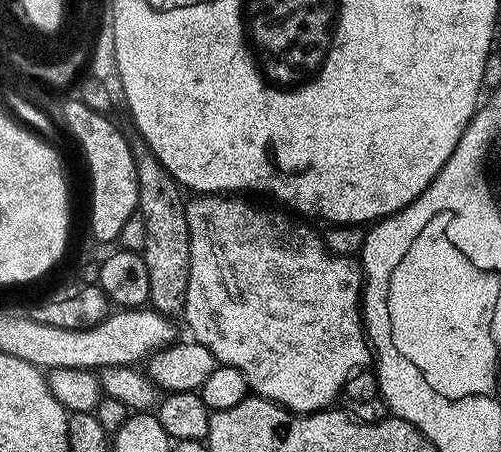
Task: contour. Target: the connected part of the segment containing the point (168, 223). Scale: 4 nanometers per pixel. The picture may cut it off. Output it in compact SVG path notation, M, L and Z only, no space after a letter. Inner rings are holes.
M136 135L130 141L132 158L136 164L136 182L138 183L138 211L146 223L146 247L144 262L150 275L151 308L164 316L175 318L183 314L186 303L186 291L190 283L190 235L186 219L186 193L176 182L174 175L162 167L154 151Z

